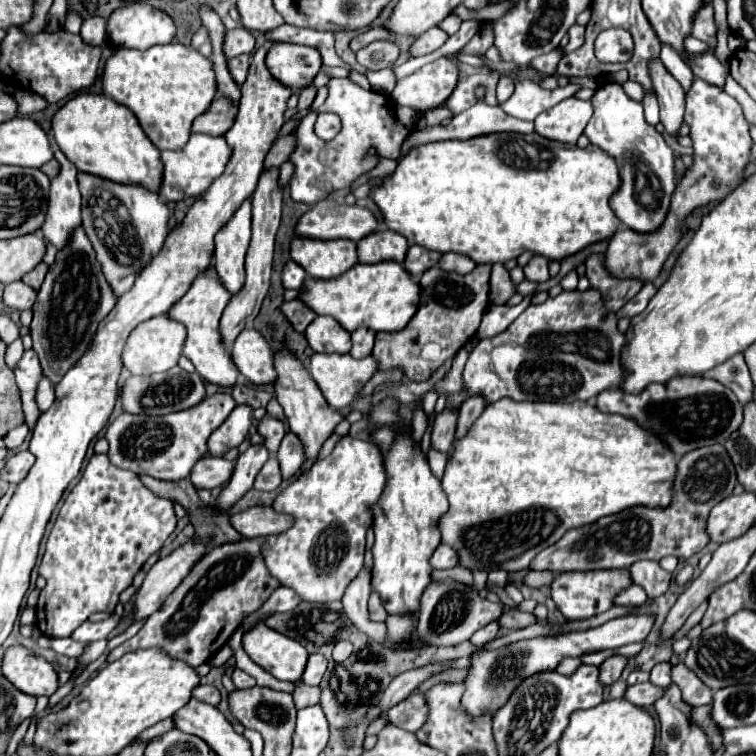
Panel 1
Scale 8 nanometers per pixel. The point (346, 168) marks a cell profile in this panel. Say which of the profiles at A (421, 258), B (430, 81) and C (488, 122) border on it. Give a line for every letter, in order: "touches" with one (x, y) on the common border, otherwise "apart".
A: apart
B: touches (402, 105)
C: touches (402, 142)

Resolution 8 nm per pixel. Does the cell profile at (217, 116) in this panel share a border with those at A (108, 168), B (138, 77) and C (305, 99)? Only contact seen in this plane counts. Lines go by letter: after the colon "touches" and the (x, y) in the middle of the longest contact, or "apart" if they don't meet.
A: apart
B: touches (200, 114)
C: apart

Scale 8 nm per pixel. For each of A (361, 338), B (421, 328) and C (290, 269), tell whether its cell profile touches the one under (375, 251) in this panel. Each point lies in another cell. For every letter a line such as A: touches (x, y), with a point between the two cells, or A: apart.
A: apart
B: apart
C: apart

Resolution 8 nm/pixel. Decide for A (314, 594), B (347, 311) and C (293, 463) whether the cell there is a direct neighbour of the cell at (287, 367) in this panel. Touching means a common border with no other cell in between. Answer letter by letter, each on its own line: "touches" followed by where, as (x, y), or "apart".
A: touches (309, 468)
B: apart
C: touches (302, 444)

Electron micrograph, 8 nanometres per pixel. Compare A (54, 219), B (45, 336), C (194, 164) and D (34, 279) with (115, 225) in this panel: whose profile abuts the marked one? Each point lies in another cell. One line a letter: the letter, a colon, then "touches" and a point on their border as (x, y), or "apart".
A: touches (81, 198)
B: touches (98, 262)
C: touches (161, 198)
D: apart

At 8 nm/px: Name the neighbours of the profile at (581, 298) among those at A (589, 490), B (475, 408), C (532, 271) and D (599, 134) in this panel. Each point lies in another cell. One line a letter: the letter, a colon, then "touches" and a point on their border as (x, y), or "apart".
A: touches (540, 400)
B: touches (475, 395)
C: apart
D: apart

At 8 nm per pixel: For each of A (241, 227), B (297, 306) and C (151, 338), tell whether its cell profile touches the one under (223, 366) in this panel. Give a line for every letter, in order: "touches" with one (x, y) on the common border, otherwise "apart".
A: touches (225, 287)
B: apart
C: touches (184, 328)

